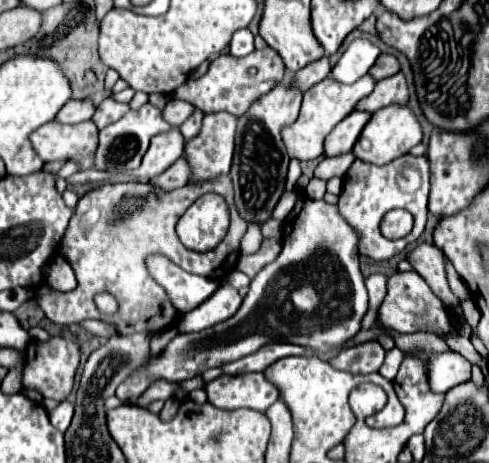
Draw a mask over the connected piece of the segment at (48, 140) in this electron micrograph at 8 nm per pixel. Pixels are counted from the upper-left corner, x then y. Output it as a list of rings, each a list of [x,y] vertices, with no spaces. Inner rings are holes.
[[[56,119],[38,127],[30,135],[32,149],[44,163],[50,161],[76,161],[80,171],[94,167],[94,155],[98,149],[98,127],[94,121],[78,125],[64,125]]]

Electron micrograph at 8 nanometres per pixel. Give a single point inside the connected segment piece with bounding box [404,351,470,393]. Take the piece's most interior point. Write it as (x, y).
(444, 370)

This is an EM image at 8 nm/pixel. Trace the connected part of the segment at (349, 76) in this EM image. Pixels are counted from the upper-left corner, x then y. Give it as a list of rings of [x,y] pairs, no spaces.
[[[358,37],[346,47],[330,75],[336,77],[336,81],[340,83],[355,83],[356,79],[360,79],[360,75],[368,73],[368,69],[376,63],[378,55],[380,55],[378,45],[364,37]]]

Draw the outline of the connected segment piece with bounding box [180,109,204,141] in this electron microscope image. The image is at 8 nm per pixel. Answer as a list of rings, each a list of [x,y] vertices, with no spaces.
[[[196,109],[196,115],[192,115],[192,119],[184,121],[184,123],[180,125],[180,133],[184,135],[184,139],[186,139],[186,141],[194,139],[194,137],[200,133],[200,127],[202,127],[202,117],[204,117],[204,113],[202,113],[200,109]]]

